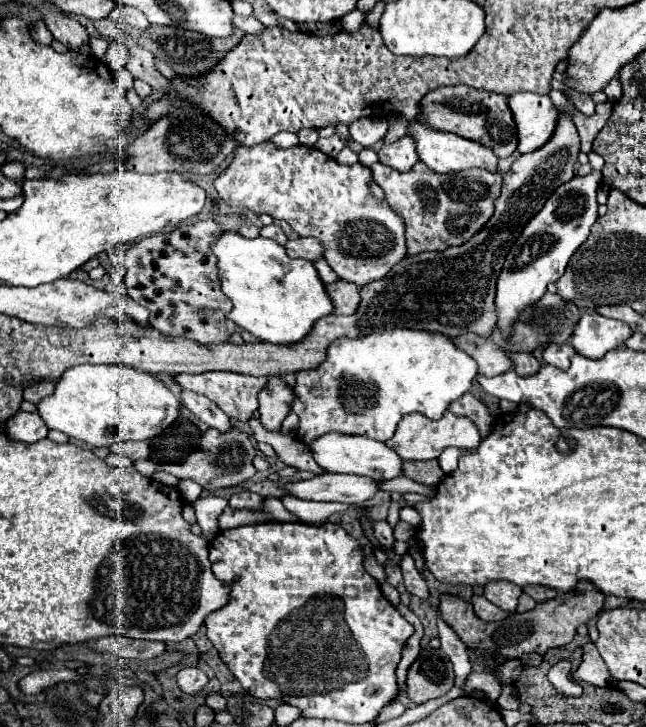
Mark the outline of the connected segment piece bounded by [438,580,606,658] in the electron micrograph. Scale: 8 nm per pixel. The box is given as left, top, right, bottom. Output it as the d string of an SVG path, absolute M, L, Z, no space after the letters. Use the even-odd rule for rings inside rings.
M580 580L574 590L566 594L558 594L554 600L546 600L536 604L536 608L524 612L524 614L510 614L502 622L482 622L472 608L472 602L466 602L458 596L444 594L440 598L440 614L442 618L456 630L456 634L466 642L468 646L480 646L484 652L502 654L506 658L520 658L528 652L544 654L550 648L560 648L572 642L574 632L580 624L588 624L592 618L598 616L598 612L604 608L606 596L588 580Z

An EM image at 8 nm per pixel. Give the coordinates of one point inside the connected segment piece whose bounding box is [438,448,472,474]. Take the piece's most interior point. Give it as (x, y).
(448, 460)

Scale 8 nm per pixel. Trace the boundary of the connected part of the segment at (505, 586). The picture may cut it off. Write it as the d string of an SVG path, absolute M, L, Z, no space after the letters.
M492 582L490 586L484 586L484 596L506 612L516 610L520 594L522 594L522 588L510 584L510 582Z

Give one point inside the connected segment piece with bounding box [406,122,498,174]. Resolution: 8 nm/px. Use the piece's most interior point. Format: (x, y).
(443, 152)

